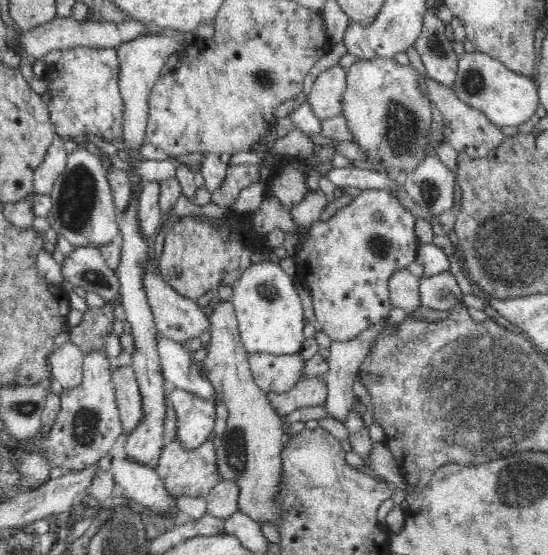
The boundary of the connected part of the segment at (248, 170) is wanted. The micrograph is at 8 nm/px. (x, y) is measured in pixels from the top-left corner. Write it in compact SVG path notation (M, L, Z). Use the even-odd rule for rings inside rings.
M257 164L232 165L226 169L226 176L221 187L212 192L210 203L229 208L239 197L242 189L259 181L260 167Z

